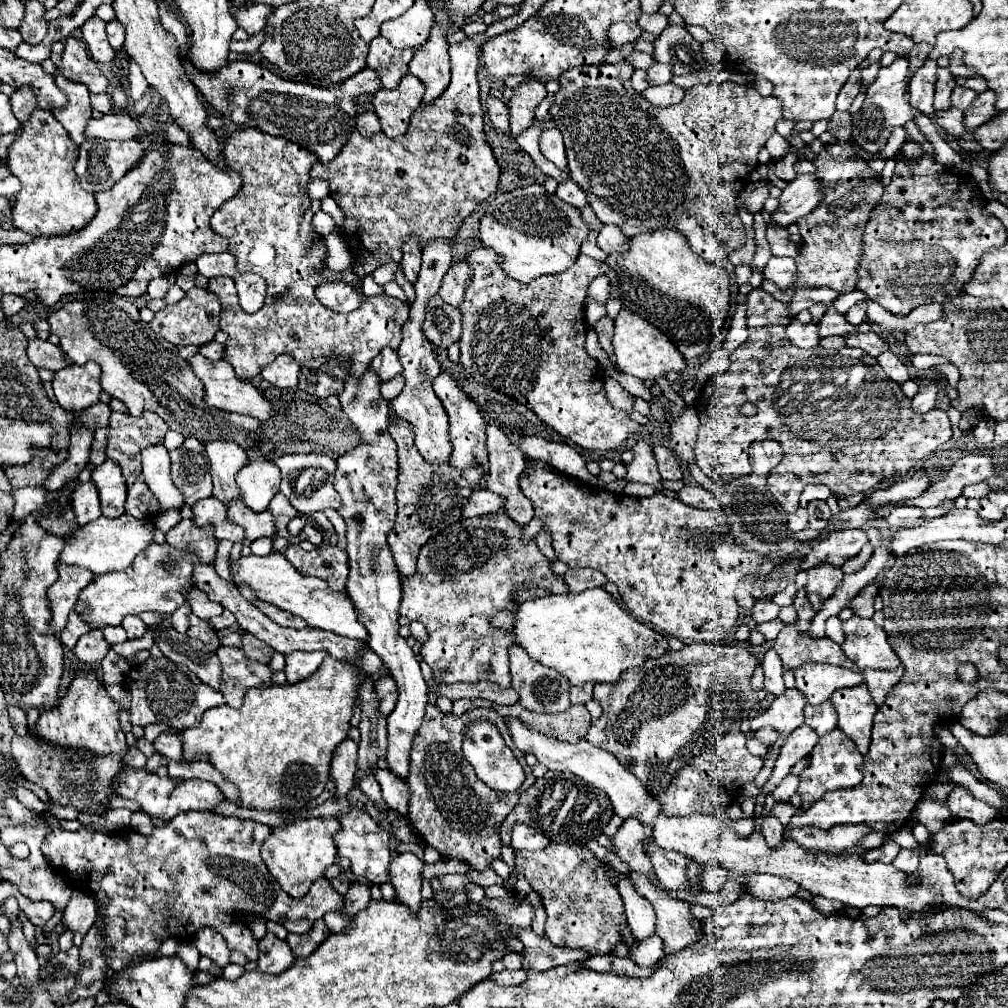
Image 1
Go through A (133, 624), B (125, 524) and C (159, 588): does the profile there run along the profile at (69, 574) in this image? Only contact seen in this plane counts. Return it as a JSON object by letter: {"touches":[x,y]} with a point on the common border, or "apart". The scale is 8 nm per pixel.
{"A":"apart","B":{"touches":[80,565]},"C":{"touches":[85,587]}}

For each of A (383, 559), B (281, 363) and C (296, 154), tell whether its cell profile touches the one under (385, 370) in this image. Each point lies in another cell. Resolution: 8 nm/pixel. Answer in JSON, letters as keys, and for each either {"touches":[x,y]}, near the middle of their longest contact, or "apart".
{"A":{"touches":[375,372]},"B":"apart","C":{"touches":[379,352]}}

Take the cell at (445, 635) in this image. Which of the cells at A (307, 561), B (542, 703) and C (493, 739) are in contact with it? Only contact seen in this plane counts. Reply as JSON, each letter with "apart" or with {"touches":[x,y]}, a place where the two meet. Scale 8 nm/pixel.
{"A":"apart","B":{"touches":[508,663]},"C":"apart"}

